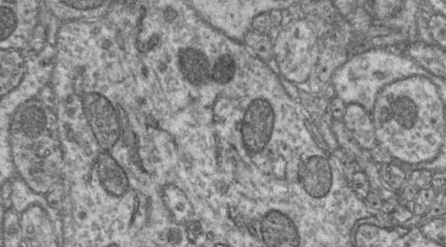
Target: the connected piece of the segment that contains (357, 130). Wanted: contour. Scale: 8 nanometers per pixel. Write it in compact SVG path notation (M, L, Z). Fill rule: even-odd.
M347 104L342 121L362 149L370 151L377 145L371 114L361 105Z

